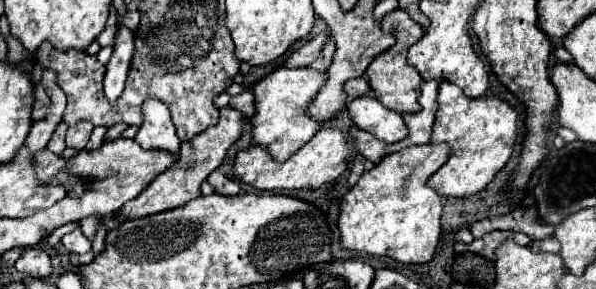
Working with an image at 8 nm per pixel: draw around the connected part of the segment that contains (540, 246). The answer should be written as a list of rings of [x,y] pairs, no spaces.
[[[547,237],[541,241],[533,241],[531,251],[535,251],[535,253],[557,253],[559,255],[559,243],[555,237]]]

